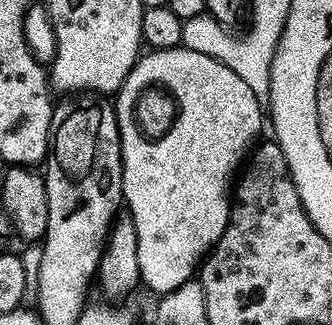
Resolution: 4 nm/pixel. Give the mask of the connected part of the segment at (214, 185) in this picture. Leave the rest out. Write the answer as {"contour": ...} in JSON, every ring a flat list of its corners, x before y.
{"contour":[[182,45,140,54,135,68,114,96,113,104,122,151,122,202,133,217,133,225,137,225,139,277,142,286,155,291,156,296,168,295,196,274,207,252,225,233,231,220,233,180,249,148,260,138,259,130,265,127,265,111,257,97,253,97,253,89,233,69]]}

